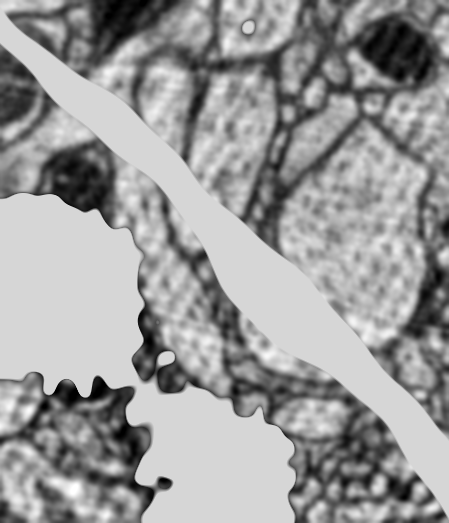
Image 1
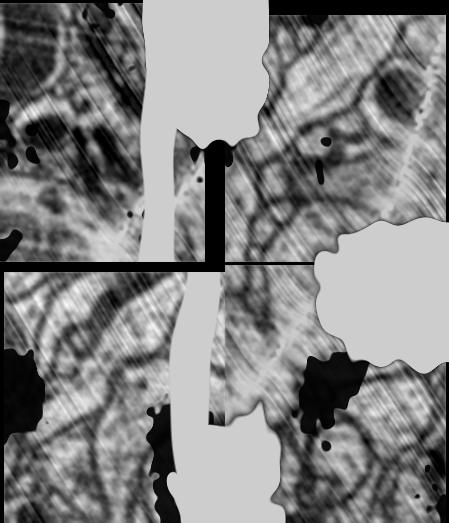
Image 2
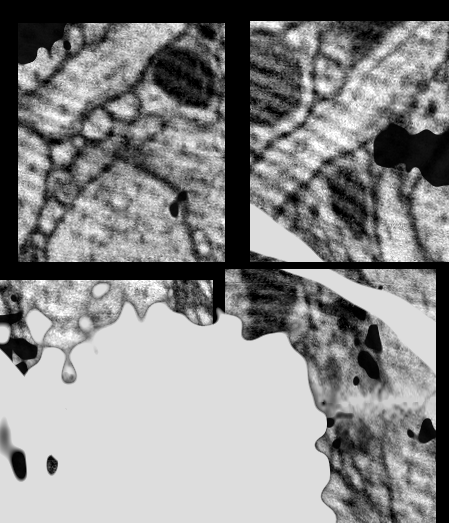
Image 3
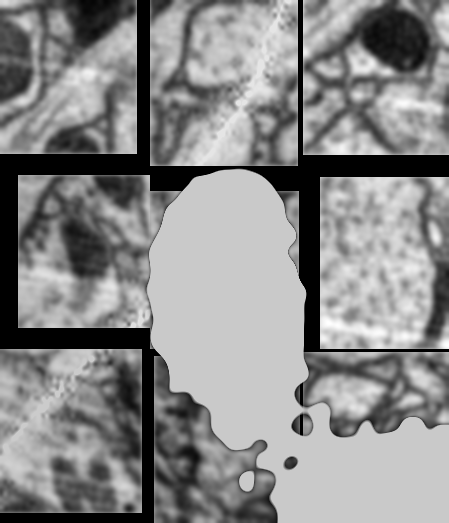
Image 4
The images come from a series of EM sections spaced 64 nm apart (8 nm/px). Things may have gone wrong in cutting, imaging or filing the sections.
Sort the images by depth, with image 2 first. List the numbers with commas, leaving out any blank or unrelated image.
2, 3, 4, 1

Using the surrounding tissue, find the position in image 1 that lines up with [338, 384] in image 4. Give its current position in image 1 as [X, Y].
[312, 407]

